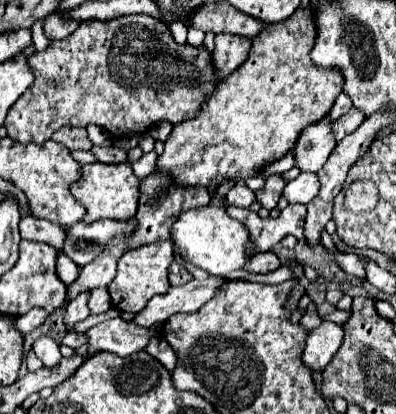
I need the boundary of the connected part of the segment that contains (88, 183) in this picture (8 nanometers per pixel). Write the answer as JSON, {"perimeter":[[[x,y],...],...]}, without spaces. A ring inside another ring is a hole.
{"perimeter":[[[92,162],[82,166],[80,178],[70,186],[72,196],[86,208],[84,222],[94,222],[102,218],[110,220],[128,220],[138,210],[138,198],[140,198],[140,178],[134,176],[132,166],[128,162],[122,164],[102,164]]]}

